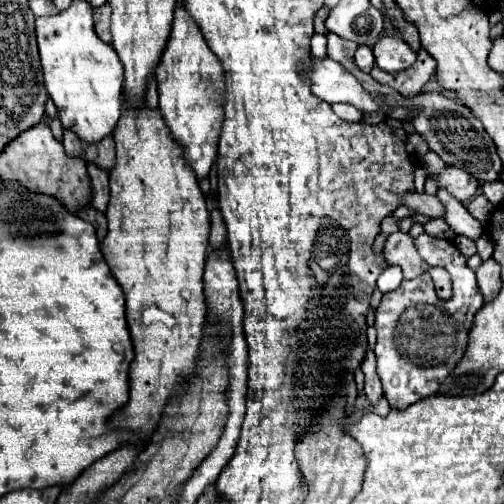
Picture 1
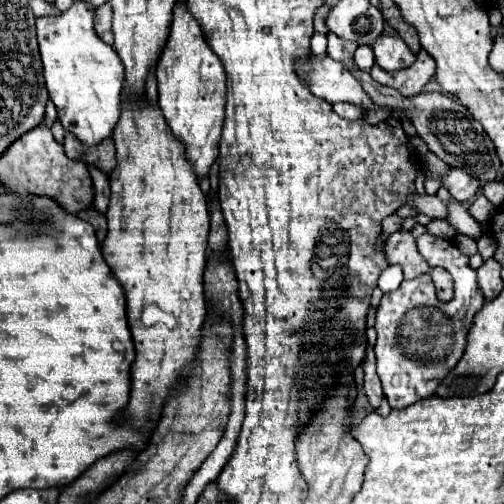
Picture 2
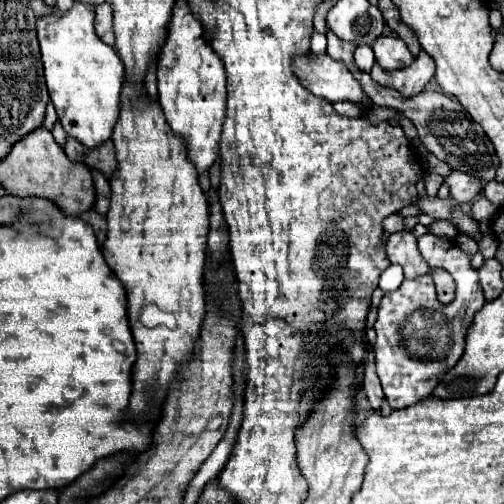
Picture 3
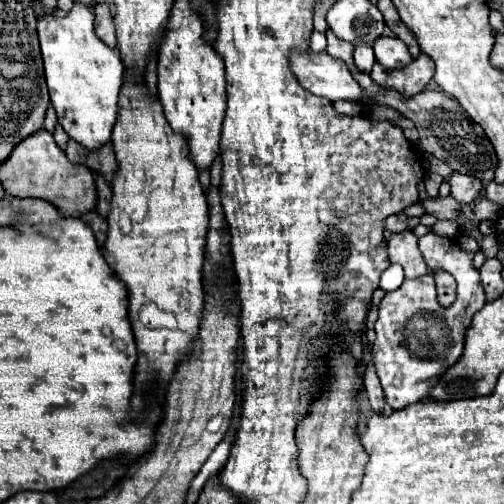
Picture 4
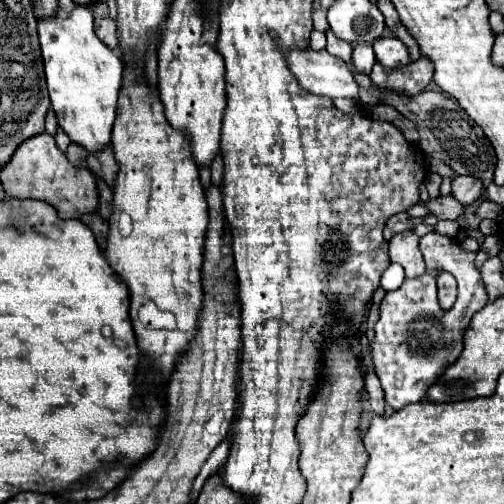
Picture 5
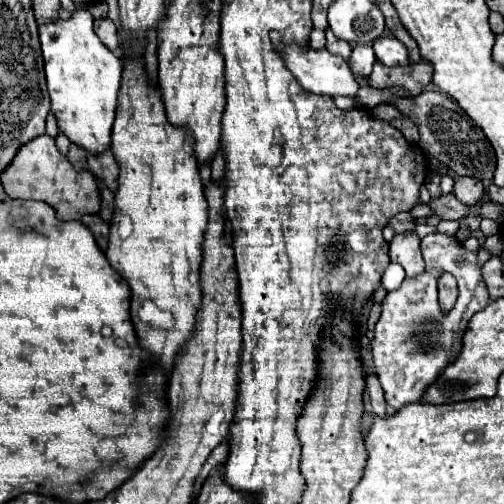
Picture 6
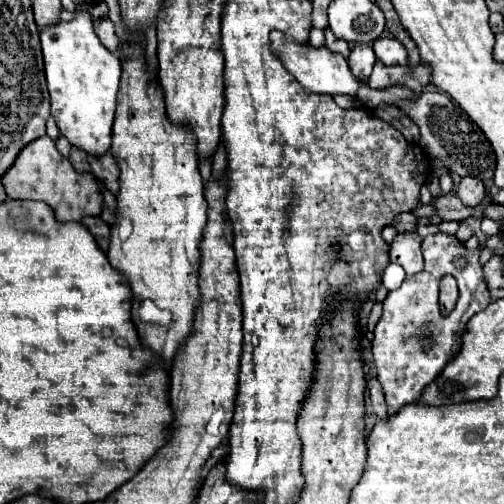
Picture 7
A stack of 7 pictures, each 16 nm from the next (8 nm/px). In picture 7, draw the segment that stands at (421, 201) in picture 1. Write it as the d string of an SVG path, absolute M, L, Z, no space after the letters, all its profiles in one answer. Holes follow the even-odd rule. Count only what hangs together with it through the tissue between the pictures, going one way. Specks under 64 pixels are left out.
M450 172L453 178L454 187L450 194L444 194L442 198L438 198L436 202L432 202L438 210L438 214L444 218L444 220L454 220L454 222L462 222L470 216L474 216L472 208L468 208L460 198L456 198L456 186L459 183L461 177L453 172Z

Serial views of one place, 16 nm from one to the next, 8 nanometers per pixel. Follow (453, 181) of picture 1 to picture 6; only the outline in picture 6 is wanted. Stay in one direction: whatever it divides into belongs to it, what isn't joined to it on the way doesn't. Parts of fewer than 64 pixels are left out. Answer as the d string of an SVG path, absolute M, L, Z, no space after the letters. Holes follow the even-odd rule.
M464 176L454 184L454 194L466 206L476 206L484 200L484 184L476 178Z

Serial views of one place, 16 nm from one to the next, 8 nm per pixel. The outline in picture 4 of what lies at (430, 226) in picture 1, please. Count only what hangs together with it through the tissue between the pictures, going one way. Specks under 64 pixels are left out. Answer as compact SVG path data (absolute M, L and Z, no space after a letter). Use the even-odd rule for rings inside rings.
M438 220L434 224L434 232L440 236L448 236L448 238L456 238L458 234L458 224L454 224L452 220Z

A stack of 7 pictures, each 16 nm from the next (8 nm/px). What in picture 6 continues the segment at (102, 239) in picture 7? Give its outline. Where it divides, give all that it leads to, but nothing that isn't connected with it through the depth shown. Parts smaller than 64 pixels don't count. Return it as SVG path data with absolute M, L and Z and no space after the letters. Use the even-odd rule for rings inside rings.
M84 216L84 218L82 218L82 224L90 228L90 232L94 234L94 238L96 238L98 246L100 246L102 250L106 250L106 246L108 246L110 226L108 226L108 224L104 224L104 220L102 220L100 216Z

